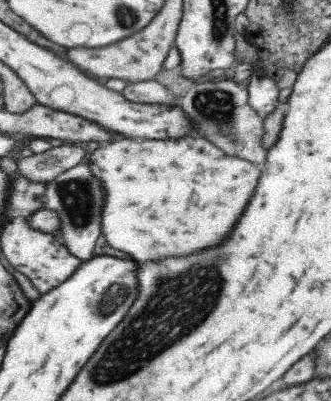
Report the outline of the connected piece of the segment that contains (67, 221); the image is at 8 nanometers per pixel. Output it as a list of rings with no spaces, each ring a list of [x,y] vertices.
[[[83,163],[75,168],[59,174],[47,185],[47,192],[43,194],[44,207],[58,213],[62,223],[62,237],[68,250],[83,262],[91,261],[96,256],[97,239],[103,234],[101,217],[105,207],[105,187],[101,180],[94,176],[88,163]]]

